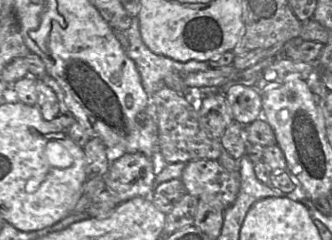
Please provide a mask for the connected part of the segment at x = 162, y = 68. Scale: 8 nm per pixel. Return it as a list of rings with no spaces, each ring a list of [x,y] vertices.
[[[138,17],[132,18],[126,30],[128,39],[127,55],[135,62],[142,85],[149,97],[164,85],[163,79],[168,73],[189,74],[210,69],[208,62],[190,60],[178,62],[153,53],[143,42]]]

